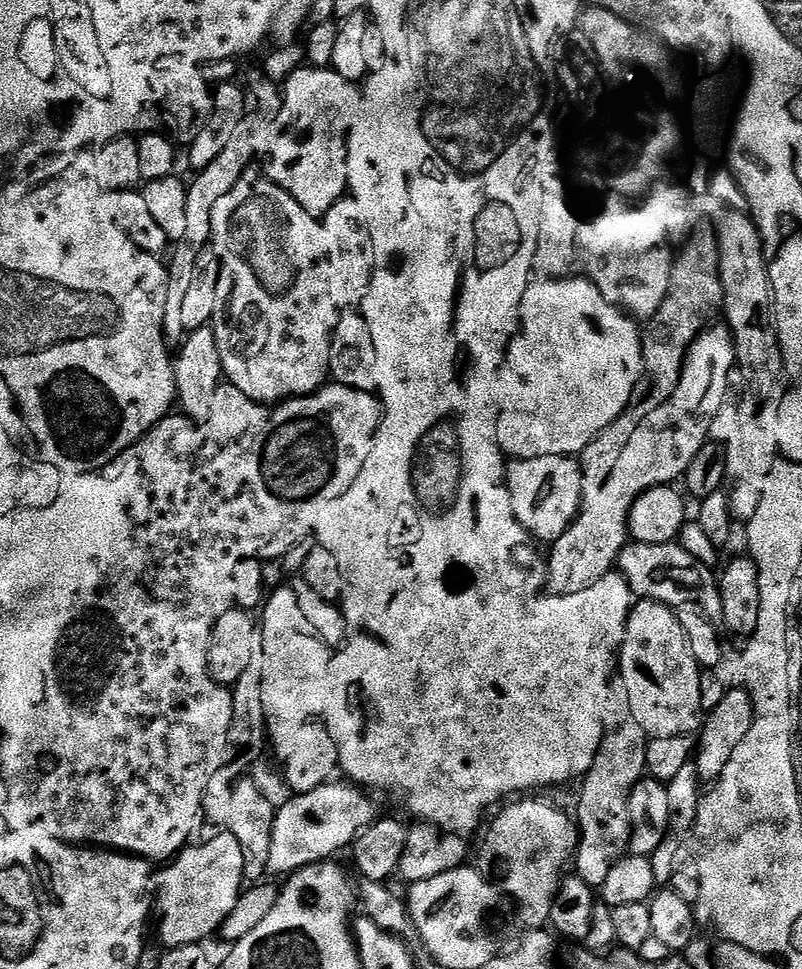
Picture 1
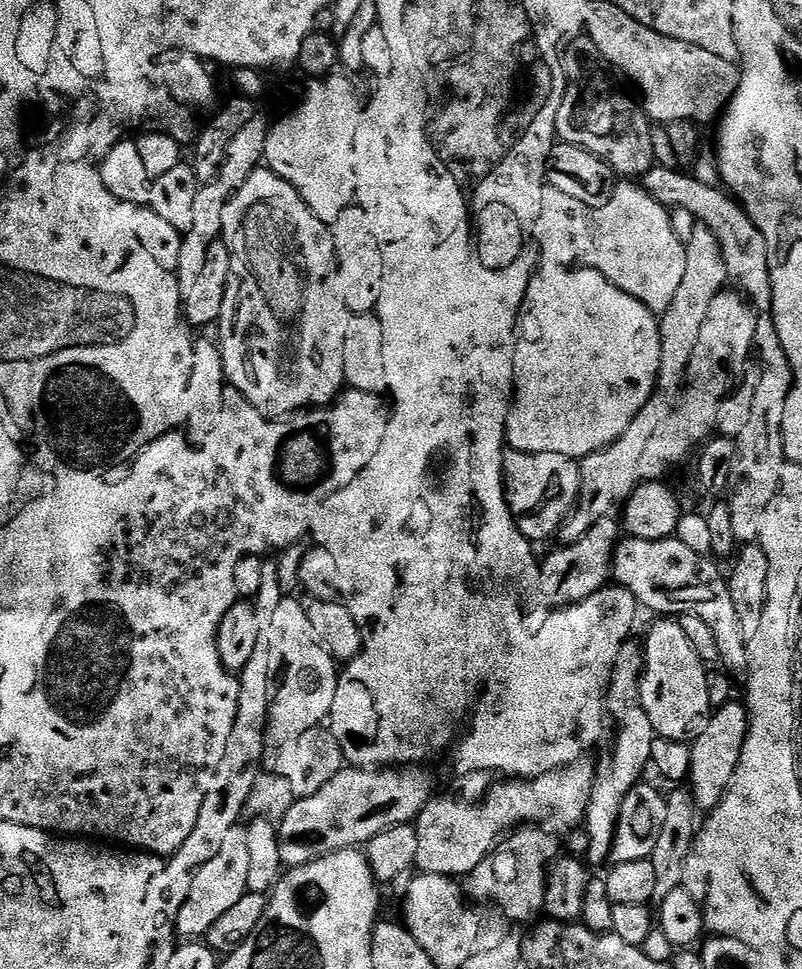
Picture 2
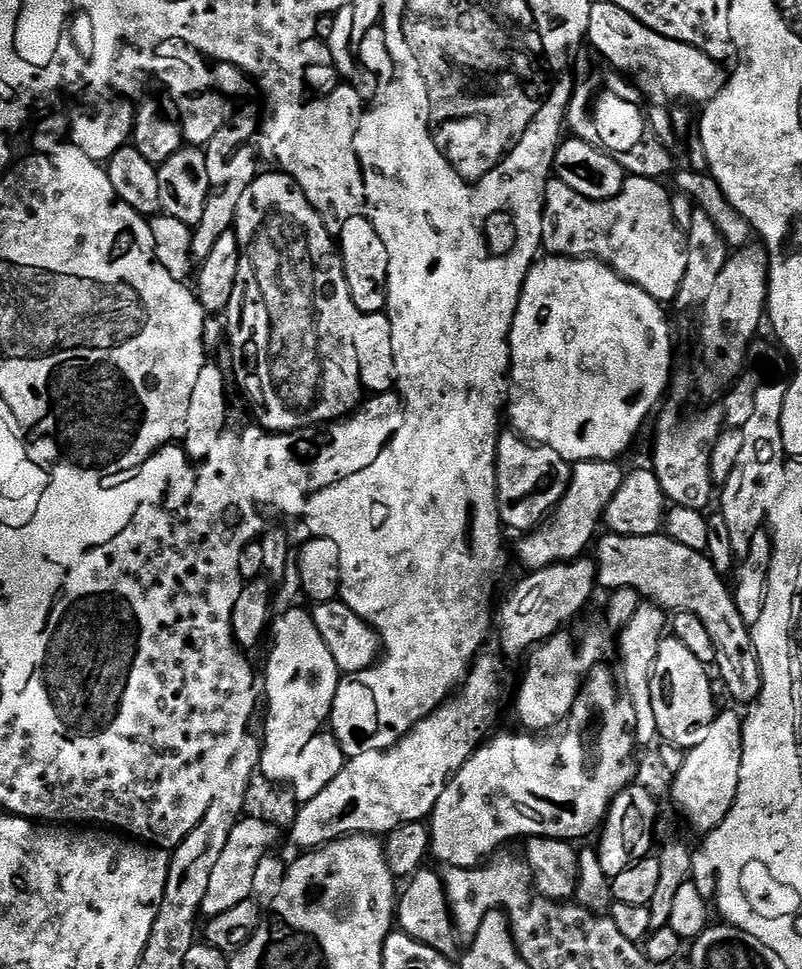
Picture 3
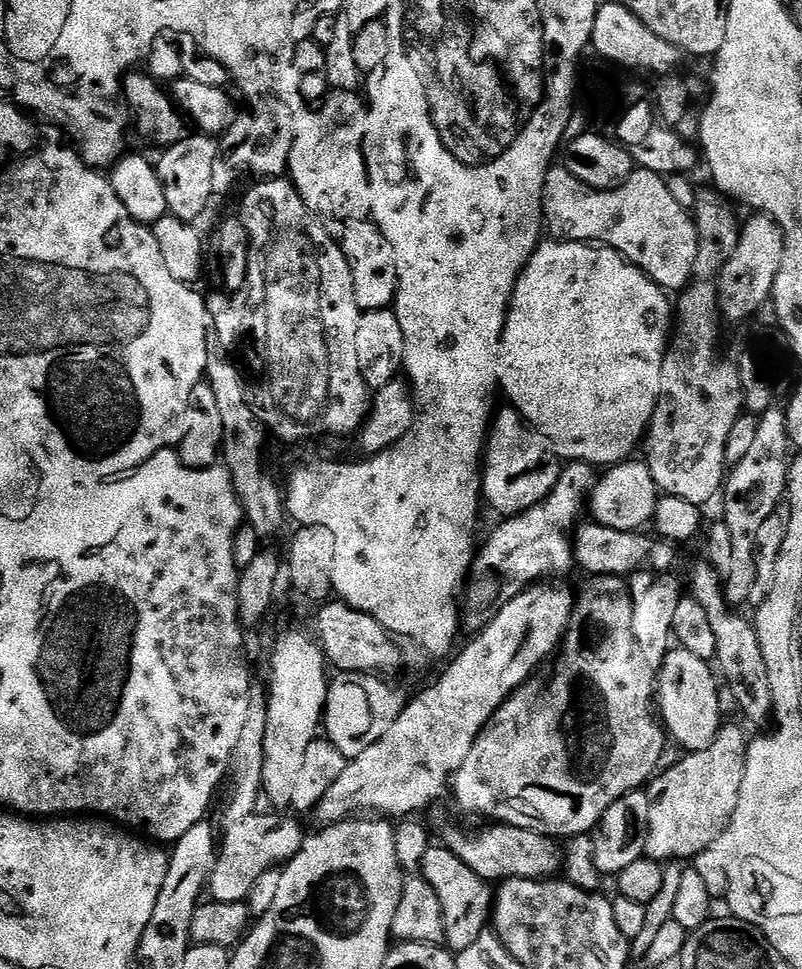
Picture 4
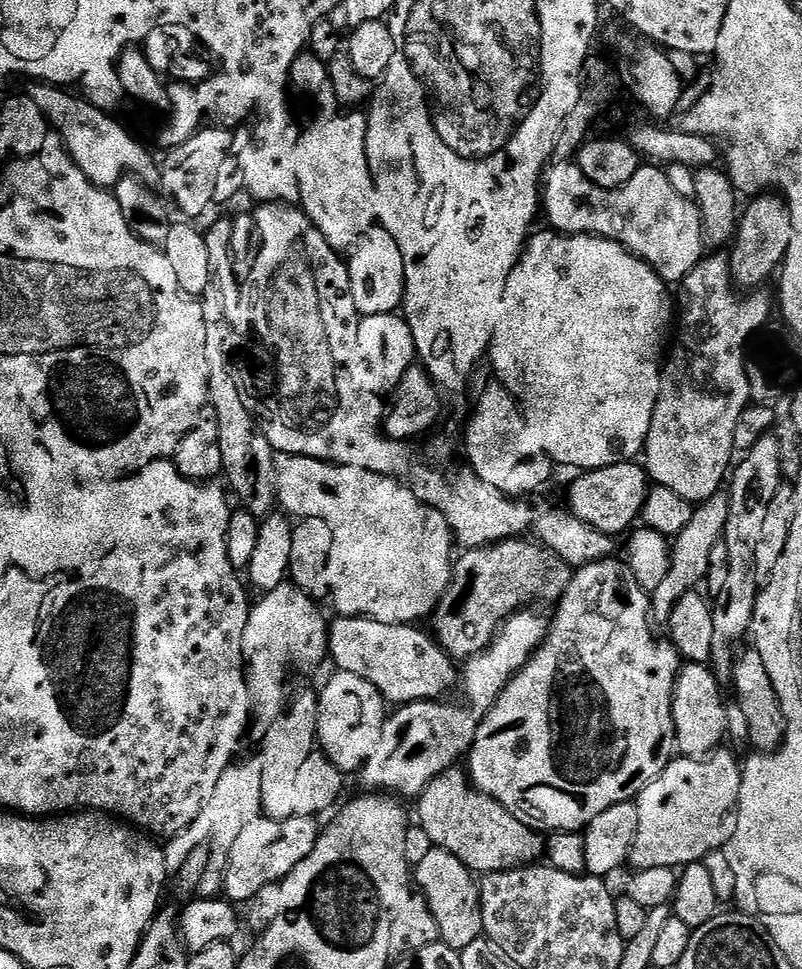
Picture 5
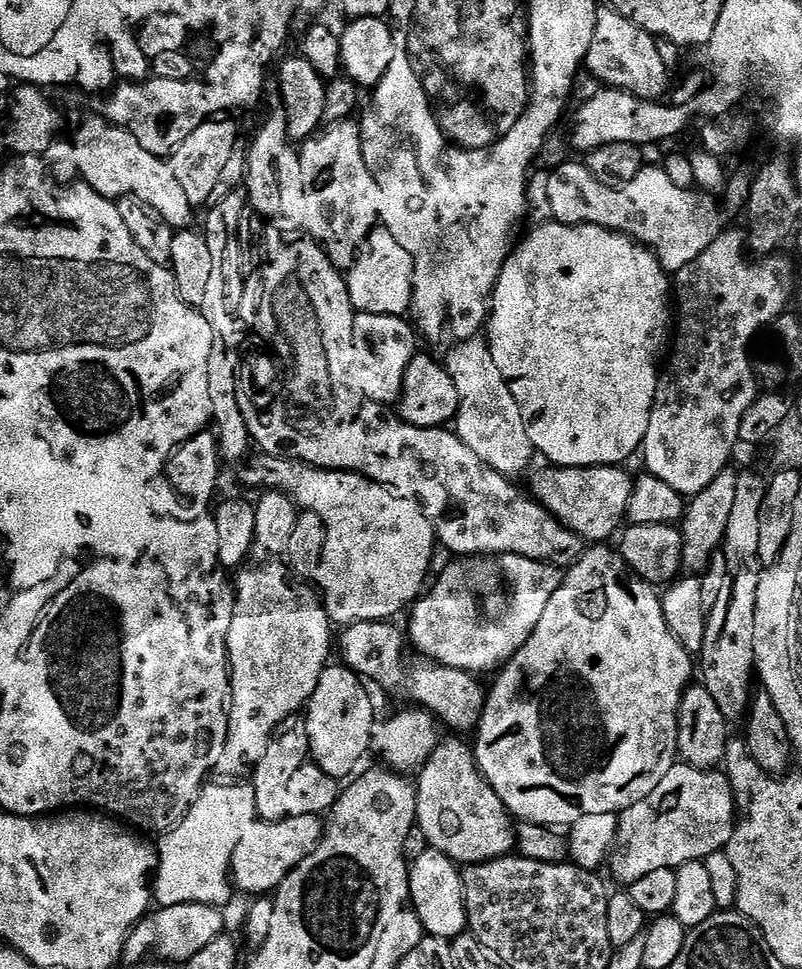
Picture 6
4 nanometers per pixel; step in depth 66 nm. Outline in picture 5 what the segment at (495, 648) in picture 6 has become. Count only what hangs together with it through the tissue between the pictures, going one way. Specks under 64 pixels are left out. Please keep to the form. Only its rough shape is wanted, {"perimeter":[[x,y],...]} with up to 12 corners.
{"perimeter":[[524,538],[470,548],[430,617],[449,657],[514,612],[559,601],[574,569]]}

